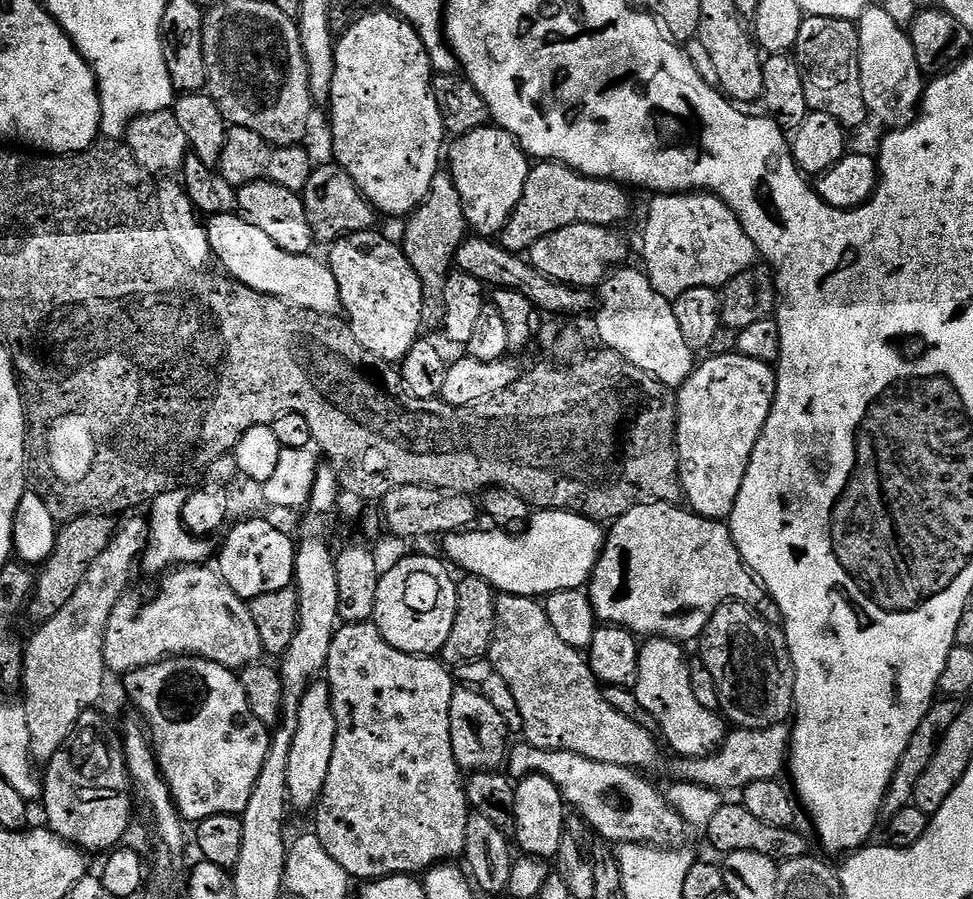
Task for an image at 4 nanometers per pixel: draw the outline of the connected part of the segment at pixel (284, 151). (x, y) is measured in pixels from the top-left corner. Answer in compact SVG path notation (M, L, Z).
M229 127L218 165L218 175L223 183L234 189L246 186L250 182L269 180L278 186L286 186L286 190L291 192L303 193L306 182L310 182L310 174L314 167L314 161L308 157L306 149L304 146L278 148L254 134L254 130Z

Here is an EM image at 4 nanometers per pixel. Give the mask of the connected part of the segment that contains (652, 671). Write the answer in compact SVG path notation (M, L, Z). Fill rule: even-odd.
M653 636L640 645L638 658L638 678L634 689L638 702L654 714L660 727L659 735L676 751L680 758L690 756L710 756L721 744L726 735L726 724L717 713L706 710L694 698L690 686L689 657L684 657L685 645L679 640L668 640L665 636Z

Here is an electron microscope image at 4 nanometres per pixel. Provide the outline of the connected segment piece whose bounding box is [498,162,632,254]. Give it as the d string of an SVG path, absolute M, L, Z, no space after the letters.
M536 162L528 169L526 186L522 198L512 211L508 225L500 233L499 243L507 252L527 253L546 234L562 230L575 224L593 224L603 228L620 226L620 223L632 212L632 200L627 196L625 185L615 180L596 180L593 176L583 176L564 164Z

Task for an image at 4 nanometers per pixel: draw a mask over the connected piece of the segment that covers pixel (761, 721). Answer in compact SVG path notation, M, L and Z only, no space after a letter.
M729 602L710 618L698 647L699 659L703 660L706 670L710 670L714 686L718 686L720 712L729 725L769 728L785 723L793 715L794 662L788 639L777 625L766 623L746 604Z

